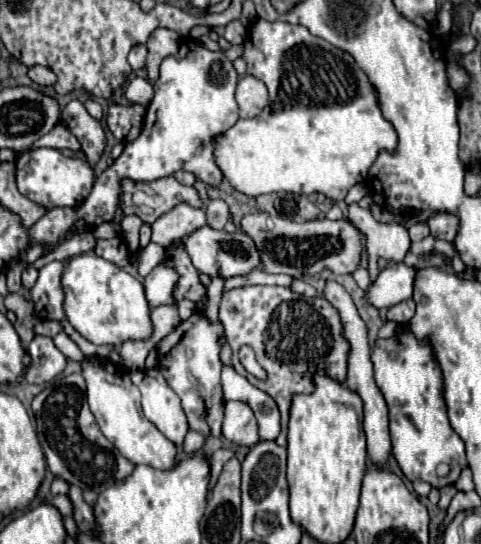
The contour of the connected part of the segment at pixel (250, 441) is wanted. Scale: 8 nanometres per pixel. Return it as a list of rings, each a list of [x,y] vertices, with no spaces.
[[[226,402],[222,434],[238,446],[254,446],[260,440],[254,412],[246,402]]]

